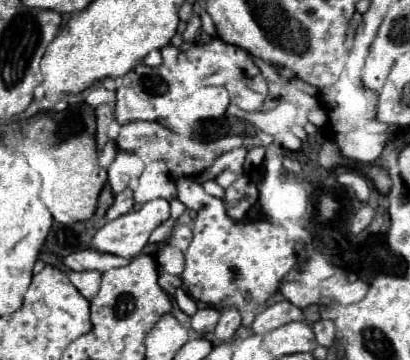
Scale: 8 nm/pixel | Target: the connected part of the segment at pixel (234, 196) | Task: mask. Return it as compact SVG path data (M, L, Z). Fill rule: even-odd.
M239 176L227 190L223 202L227 204L227 212L235 216L235 220L241 220L245 212L257 202L259 188L253 184L249 176Z

